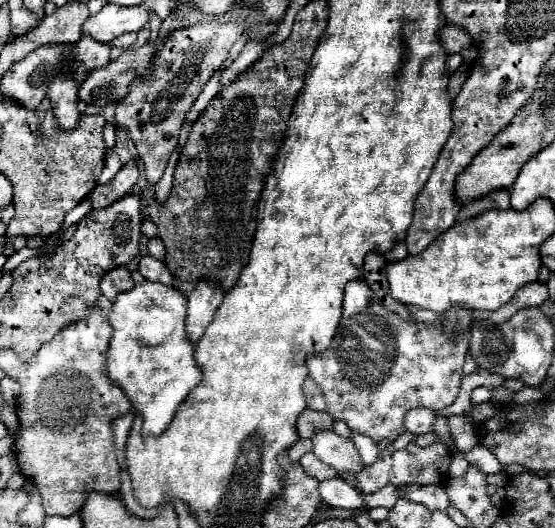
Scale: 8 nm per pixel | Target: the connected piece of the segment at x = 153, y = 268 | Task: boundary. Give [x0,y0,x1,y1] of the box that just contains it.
[139,255,173,285]

